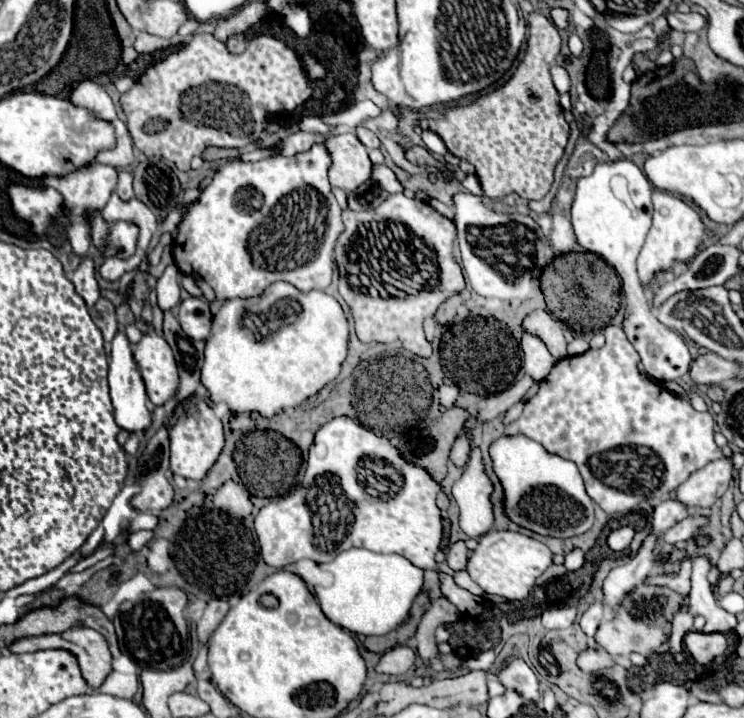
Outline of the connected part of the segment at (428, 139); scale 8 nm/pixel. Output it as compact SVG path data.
M422 131L422 141L424 141L426 149L431 153L445 155L448 152L442 139L436 133L432 133L432 131Z

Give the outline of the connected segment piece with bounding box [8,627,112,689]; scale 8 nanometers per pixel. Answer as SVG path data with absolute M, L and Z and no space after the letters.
M74 627L74 629L68 629L68 631L60 633L60 635L22 637L22 639L16 639L14 643L10 643L8 649L12 653L26 653L26 651L40 651L40 649L70 649L70 651L76 653L76 659L80 661L80 671L82 671L84 679L94 689L98 689L104 683L104 679L110 675L110 671L112 671L112 655L106 649L104 637L98 631L88 629L88 627Z

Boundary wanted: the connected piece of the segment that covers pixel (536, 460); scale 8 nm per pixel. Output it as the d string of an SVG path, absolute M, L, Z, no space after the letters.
M528 437L496 439L490 447L490 457L506 493L506 513L514 523L534 533L560 539L582 535L592 527L594 501L588 497L572 461L544 453L544 447Z

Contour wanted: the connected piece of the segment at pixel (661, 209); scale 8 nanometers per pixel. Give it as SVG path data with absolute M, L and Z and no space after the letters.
M652 195L652 203L654 203L654 225L638 255L638 275L646 291L654 291L650 289L650 279L656 271L660 269L668 271L674 261L690 261L700 251L700 243L710 235L710 231L702 225L700 215L682 197Z

